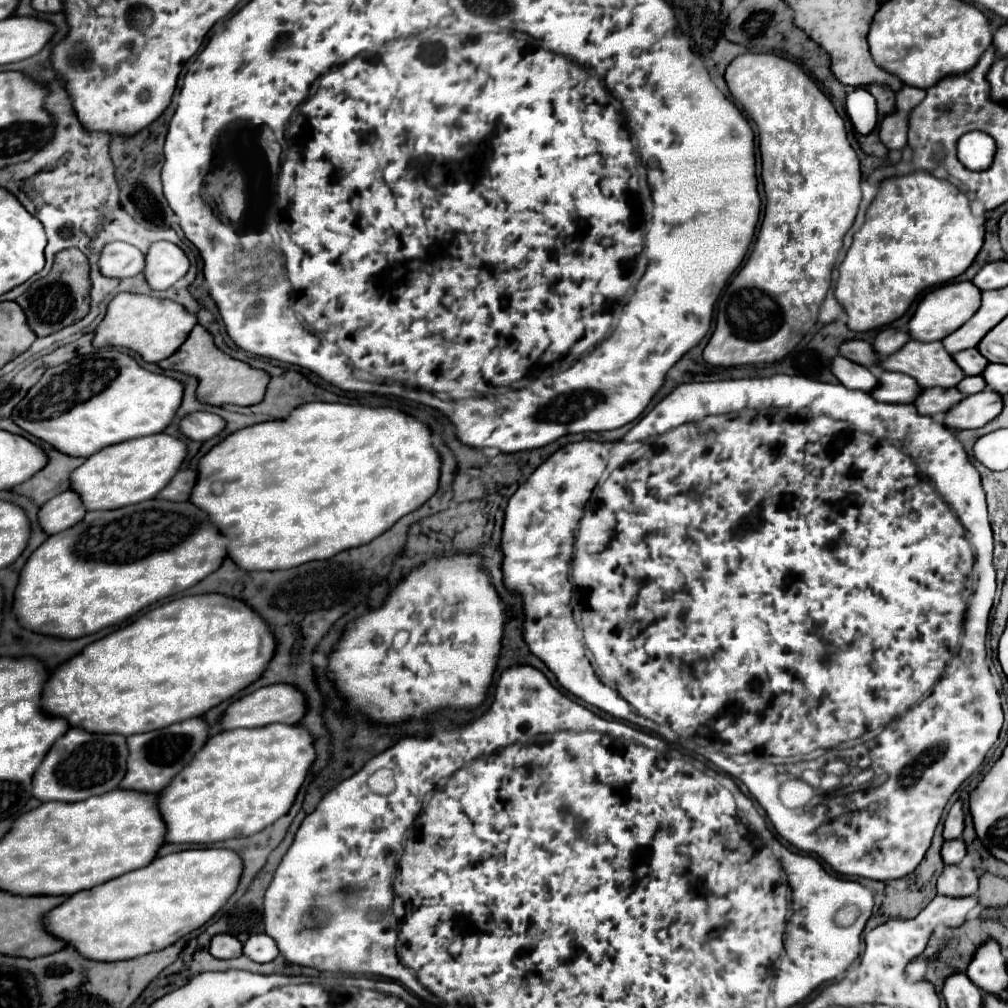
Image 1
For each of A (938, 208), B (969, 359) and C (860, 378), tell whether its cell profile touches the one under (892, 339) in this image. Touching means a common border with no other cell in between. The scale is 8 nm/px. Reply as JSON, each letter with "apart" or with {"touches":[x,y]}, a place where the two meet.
{"A":{"touches":[883,327]},"B":"apart","C":"apart"}

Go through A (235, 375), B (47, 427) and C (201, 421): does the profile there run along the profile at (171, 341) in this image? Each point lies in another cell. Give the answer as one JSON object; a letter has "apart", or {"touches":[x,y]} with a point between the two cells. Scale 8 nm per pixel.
{"A":{"touches":[179,345]},"B":{"touches":[107,346]},"C":"apart"}

